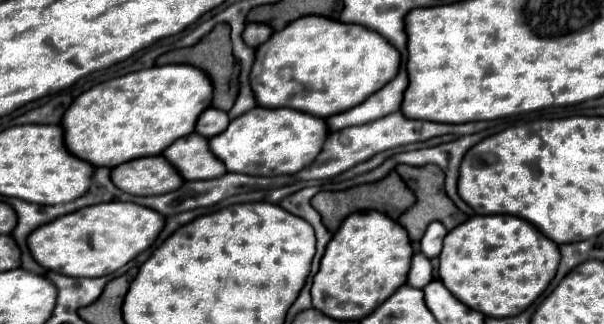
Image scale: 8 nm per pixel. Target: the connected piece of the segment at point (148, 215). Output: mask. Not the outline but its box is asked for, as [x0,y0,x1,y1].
[27,201,165,277]

